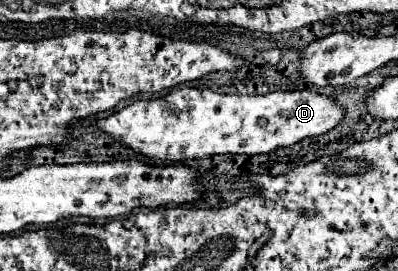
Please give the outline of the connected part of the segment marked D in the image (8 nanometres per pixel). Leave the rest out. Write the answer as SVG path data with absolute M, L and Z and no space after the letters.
M183 86L163 98L135 100L119 112L97 120L97 128L131 148L159 162L183 162L213 154L267 154L275 148L291 146L303 138L325 134L343 118L343 110L329 96L309 90L271 92L265 96L217 94Z

